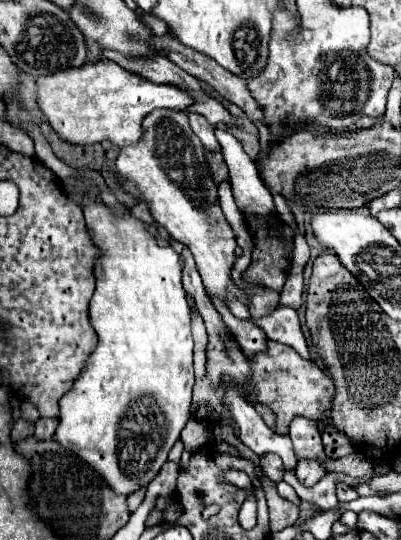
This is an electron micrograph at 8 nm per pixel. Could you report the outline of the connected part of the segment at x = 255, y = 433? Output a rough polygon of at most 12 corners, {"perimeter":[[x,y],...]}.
{"perimeter":[[226,388],[240,440],[258,456],[272,452],[296,470],[288,436],[270,430],[238,392]]}

